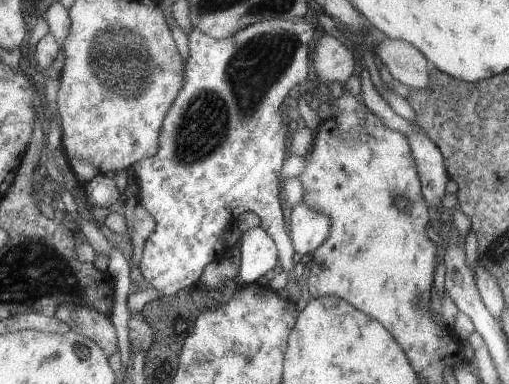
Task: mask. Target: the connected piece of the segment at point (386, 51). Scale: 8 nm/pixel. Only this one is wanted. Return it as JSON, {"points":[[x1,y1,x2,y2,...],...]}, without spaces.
{"points":[[385,38,373,45,388,73,408,88,427,90,430,63,411,43]]}

